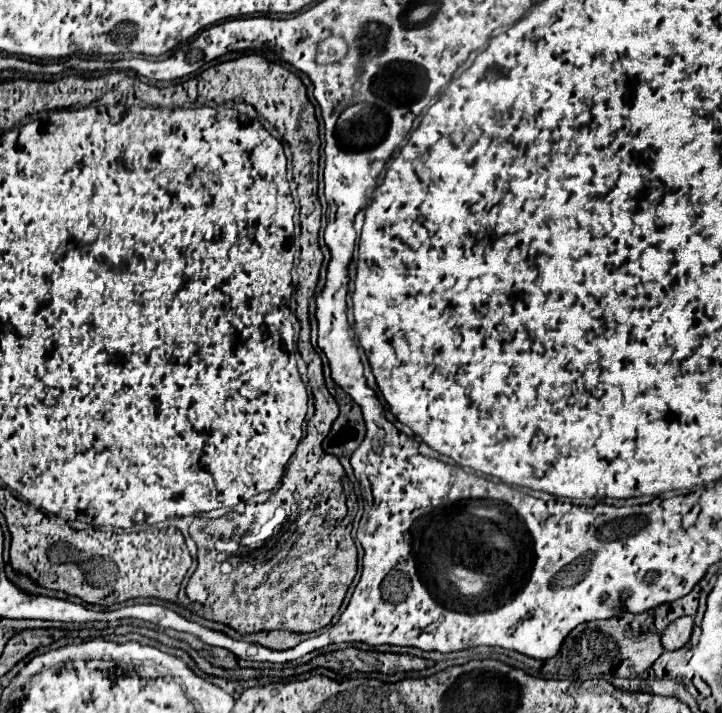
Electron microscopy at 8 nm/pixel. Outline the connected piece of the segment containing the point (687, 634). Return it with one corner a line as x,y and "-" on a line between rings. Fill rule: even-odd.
683,616
675,622
671,622
667,626
667,630
663,632
663,648
669,652
683,648
691,640
691,630
693,630
693,618
691,616

